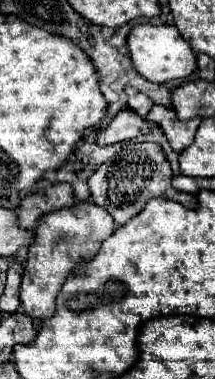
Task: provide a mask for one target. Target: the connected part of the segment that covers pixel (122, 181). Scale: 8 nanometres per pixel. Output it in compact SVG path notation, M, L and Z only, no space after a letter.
M148 142L148 144L128 144L126 148L122 148L120 154L104 162L88 178L88 186L92 192L94 204L108 210L118 226L124 226L132 216L136 216L144 208L146 200L150 198L162 196L162 198L178 200L186 208L196 208L196 196L174 190L170 180L172 180L172 170L162 148L158 144Z

